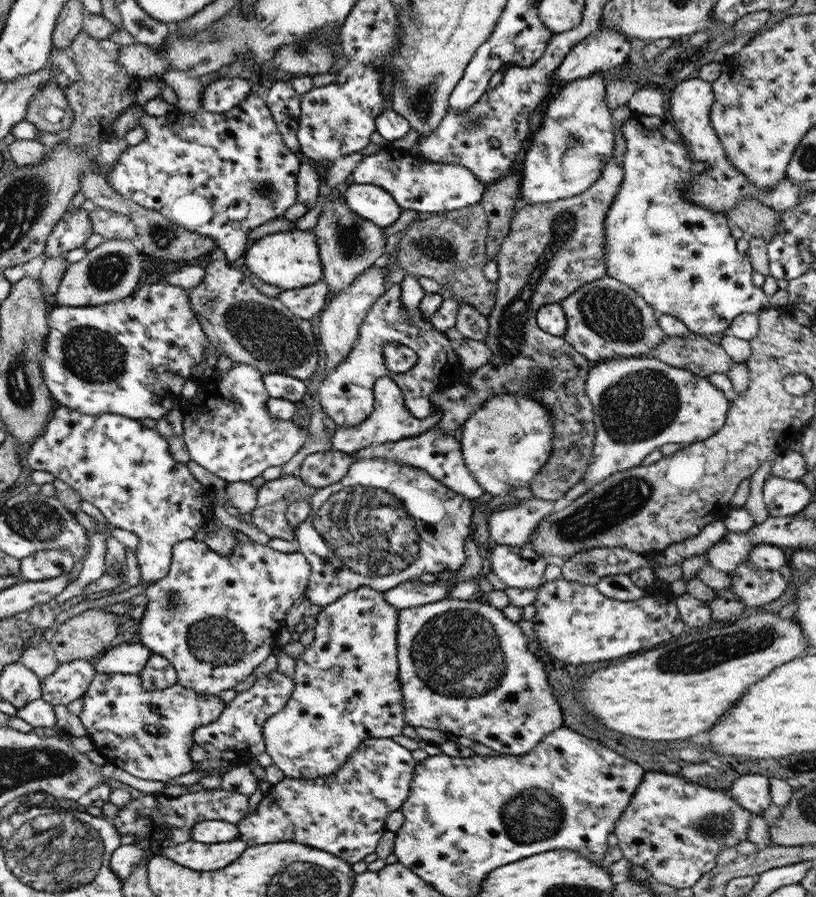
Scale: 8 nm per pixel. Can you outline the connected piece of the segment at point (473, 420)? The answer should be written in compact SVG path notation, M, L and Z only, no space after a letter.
M519 393L493 395L471 411L463 421L458 443L466 469L484 494L503 498L513 488L530 484L552 451L551 425L546 406Z

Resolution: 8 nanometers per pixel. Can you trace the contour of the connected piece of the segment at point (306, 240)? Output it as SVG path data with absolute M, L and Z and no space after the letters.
M280 230L275 234L261 236L248 243L243 249L243 260L251 275L260 278L282 291L304 287L322 278L322 266L317 250L317 242L311 230Z

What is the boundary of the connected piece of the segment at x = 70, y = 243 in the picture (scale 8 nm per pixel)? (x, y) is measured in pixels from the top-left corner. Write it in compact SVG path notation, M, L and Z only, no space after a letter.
M68 207L59 222L53 227L51 234L47 236L45 249L41 255L46 258L64 257L67 252L83 247L87 238L93 234L88 212L82 207L73 212Z

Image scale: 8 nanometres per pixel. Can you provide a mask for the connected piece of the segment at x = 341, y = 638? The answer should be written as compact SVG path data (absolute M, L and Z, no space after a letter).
M361 587L361 589L343 594L341 599L337 599L321 608L321 611L315 616L315 626L312 629L314 631L313 642L305 646L303 653L294 660L295 670L290 677L294 684L291 696L279 713L275 713L267 718L262 729L265 754L271 758L271 762L281 770L285 777L317 778L318 776L327 776L341 768L341 765L348 760L356 747L366 738L391 738L395 735L401 735L401 730L406 726L406 723L403 721L403 712L405 711L402 710L402 692L398 683L396 650L397 612L393 606L383 601L383 592Z

